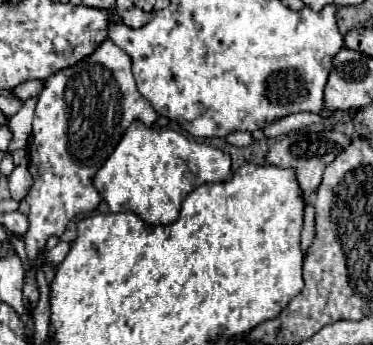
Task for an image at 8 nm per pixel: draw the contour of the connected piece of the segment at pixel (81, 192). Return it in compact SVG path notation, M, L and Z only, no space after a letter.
M106 40L88 58L50 76L38 96L30 142L30 174L34 184L26 194L26 202L30 204L30 232L24 236L26 258L32 266L24 274L24 306L30 312L40 298L36 256L44 250L46 240L52 234L62 236L76 214L94 210L100 204L100 194L92 180L118 146L124 130L134 120L152 126L158 118L152 104L146 98L138 98L130 64L130 56L112 40Z

